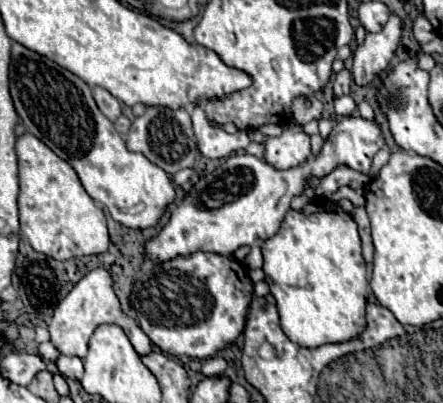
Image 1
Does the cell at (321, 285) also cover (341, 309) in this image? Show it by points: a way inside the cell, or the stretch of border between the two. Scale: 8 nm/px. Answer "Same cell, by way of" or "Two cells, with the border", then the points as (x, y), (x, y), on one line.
Same cell, by way of (338, 304)

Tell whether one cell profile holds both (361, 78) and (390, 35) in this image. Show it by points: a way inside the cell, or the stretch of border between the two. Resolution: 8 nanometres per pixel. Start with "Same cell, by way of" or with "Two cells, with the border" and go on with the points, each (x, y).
Same cell, by way of (359, 62), (390, 43)

